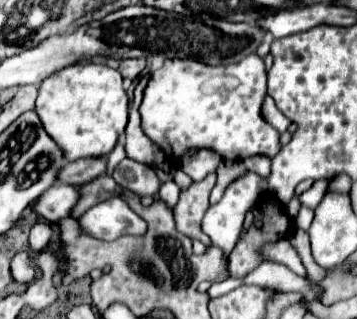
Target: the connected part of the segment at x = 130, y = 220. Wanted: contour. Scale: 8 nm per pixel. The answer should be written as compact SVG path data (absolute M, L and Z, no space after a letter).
M110 197L94 207L90 207L78 225L84 233L100 241L116 241L124 235L144 235L146 221L138 217L122 197Z

